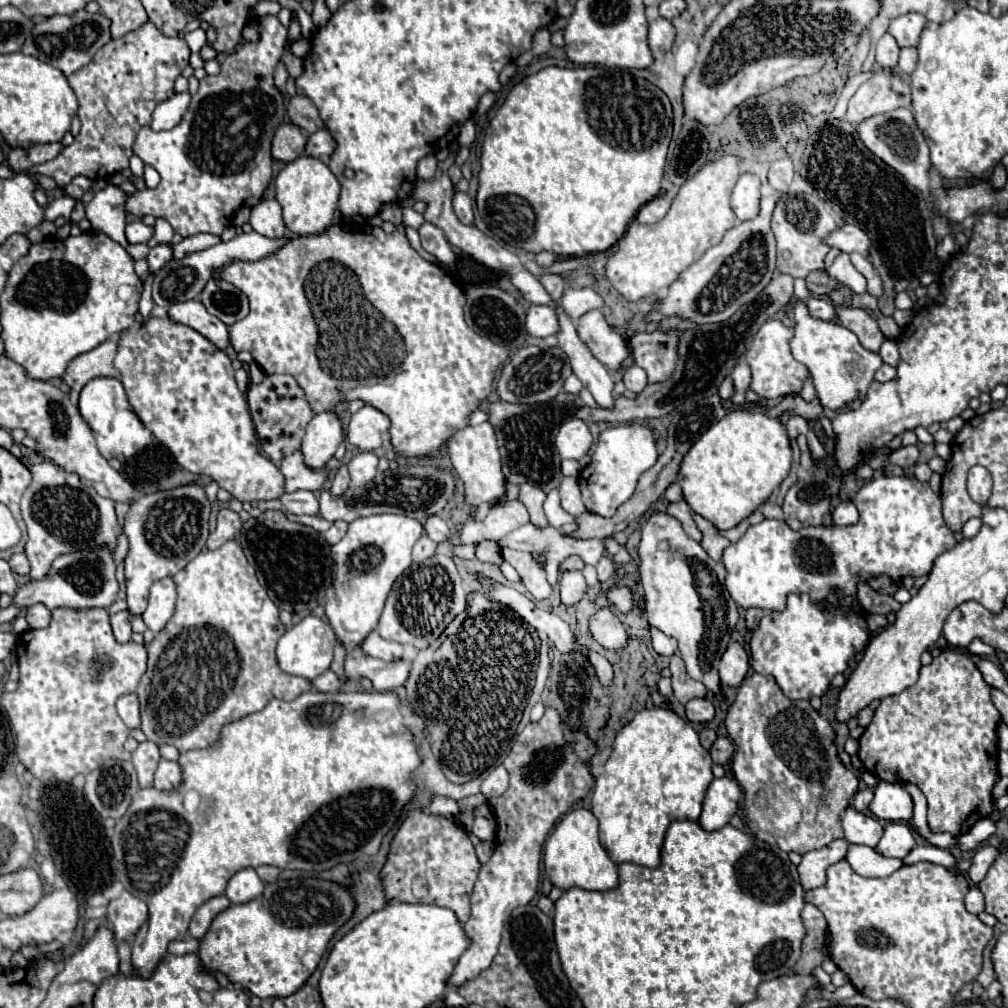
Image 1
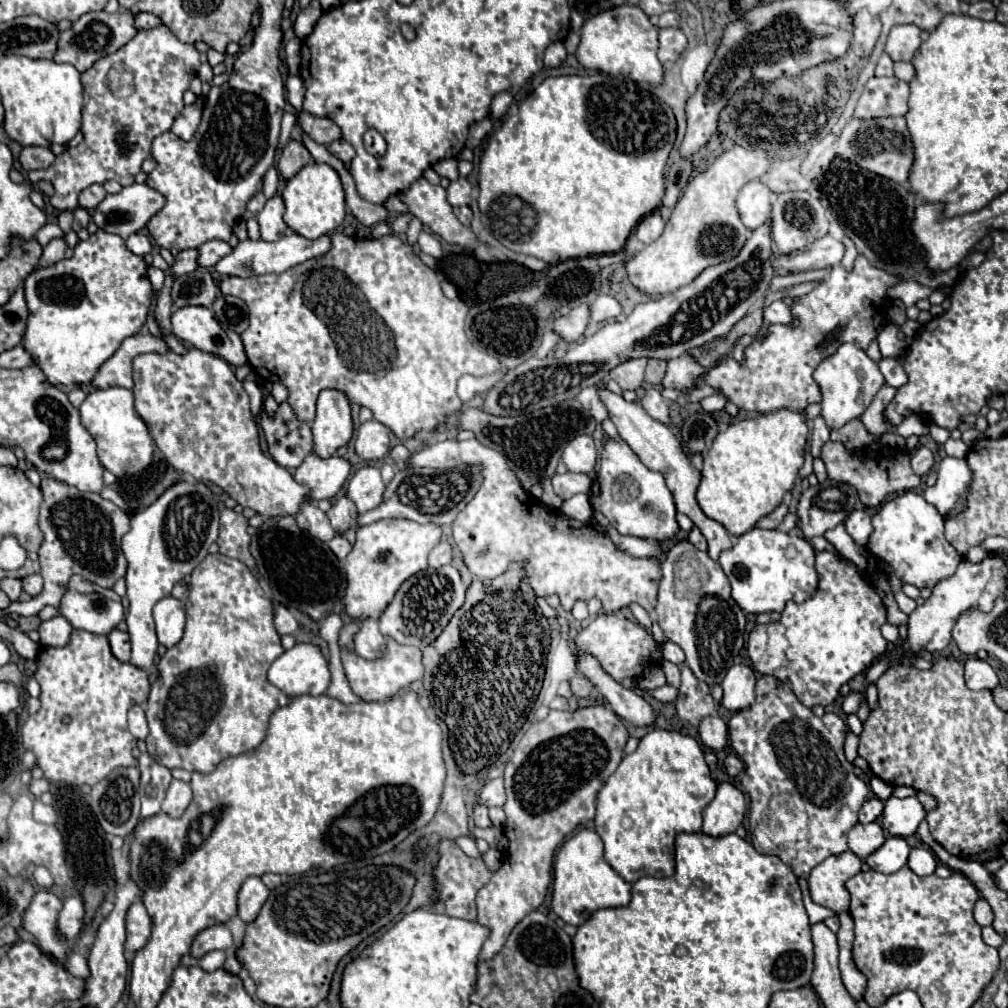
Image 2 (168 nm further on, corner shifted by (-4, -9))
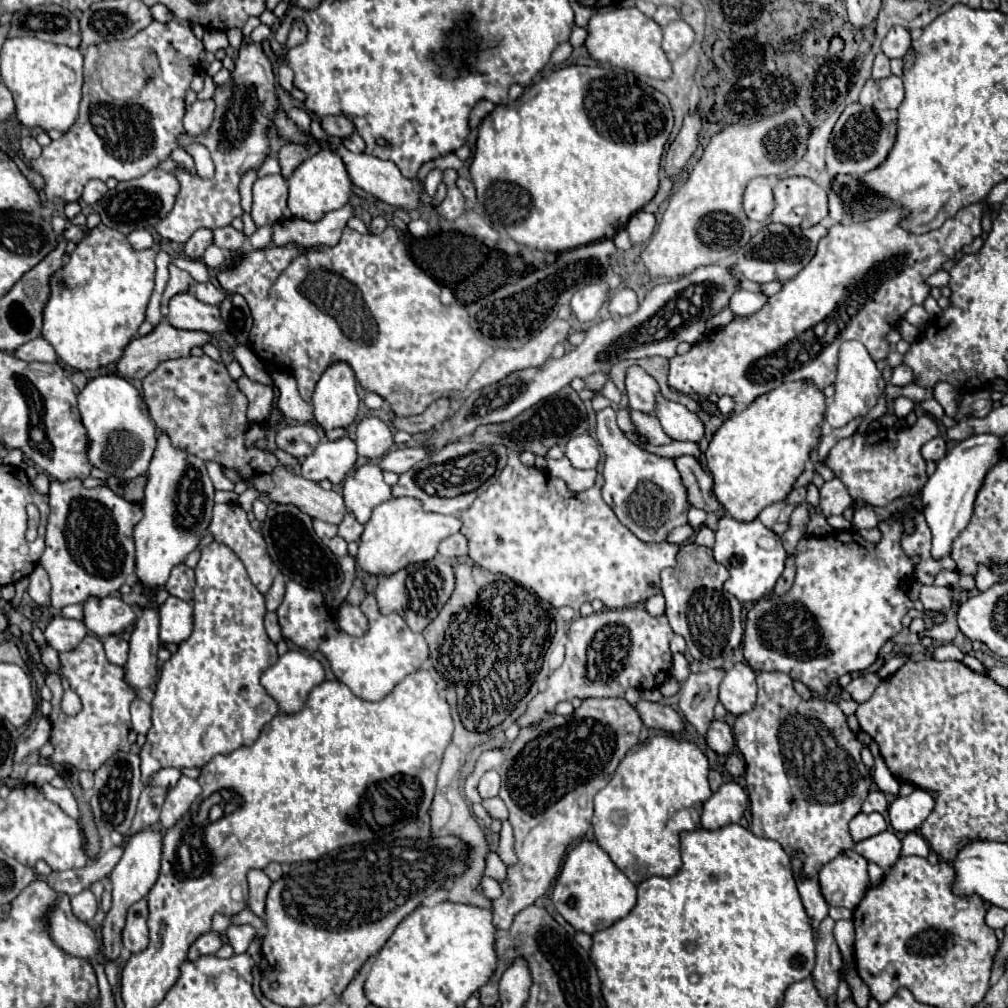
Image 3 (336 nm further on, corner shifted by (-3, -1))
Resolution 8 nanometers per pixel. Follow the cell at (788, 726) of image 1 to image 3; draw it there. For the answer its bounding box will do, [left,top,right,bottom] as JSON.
[733,672,871,878]

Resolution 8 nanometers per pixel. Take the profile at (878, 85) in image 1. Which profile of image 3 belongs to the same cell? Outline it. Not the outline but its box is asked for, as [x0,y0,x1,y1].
[859,76,903,110]

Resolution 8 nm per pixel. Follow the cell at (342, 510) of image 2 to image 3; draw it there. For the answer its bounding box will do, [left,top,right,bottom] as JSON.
[339,510,363,542]

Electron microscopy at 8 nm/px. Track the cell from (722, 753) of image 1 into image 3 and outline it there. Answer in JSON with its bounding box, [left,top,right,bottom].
[725,752,745,778]

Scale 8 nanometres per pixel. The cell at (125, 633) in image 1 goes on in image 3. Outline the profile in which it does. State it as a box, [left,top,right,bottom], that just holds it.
[103,634,129,666]

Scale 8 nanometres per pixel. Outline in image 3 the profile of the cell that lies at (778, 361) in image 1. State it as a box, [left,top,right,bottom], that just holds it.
[669,202,985,406]

